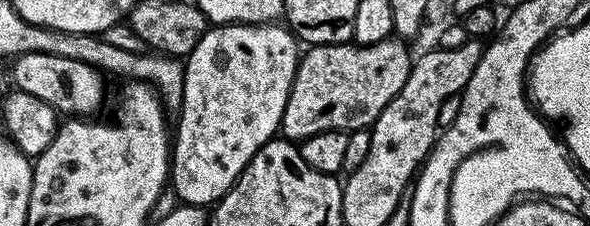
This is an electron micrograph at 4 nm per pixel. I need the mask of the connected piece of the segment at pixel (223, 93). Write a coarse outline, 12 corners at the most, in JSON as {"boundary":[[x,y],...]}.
{"boundary":[[211,26],[184,59],[172,191],[206,209],[279,134],[289,26]]}

